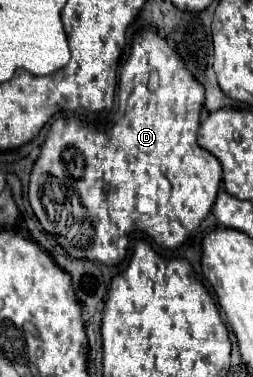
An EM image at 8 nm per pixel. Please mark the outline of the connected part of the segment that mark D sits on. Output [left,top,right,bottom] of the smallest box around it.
[29,26,221,264]

